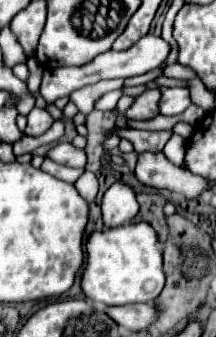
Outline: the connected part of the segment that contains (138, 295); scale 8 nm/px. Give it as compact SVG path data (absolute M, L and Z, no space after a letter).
M127 223L113 229L93 231L87 237L87 259L81 273L83 293L103 305L151 303L165 285L163 257L157 235L149 223Z

